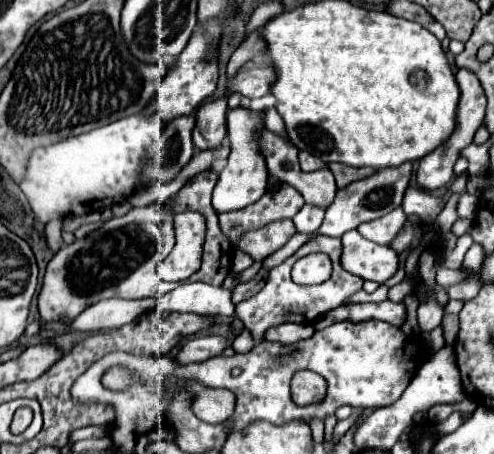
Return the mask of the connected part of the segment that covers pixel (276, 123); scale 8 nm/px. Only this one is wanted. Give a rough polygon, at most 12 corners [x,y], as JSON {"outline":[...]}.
{"outline":[[275,107],[263,109],[263,123],[269,131],[285,135],[283,119]]}

